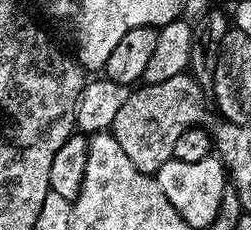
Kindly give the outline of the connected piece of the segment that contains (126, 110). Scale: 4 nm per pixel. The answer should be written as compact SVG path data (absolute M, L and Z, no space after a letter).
M187 72L160 83L143 84L131 90L129 100L121 104L110 129L117 144L121 144L125 156L133 160L133 168L153 176L159 171L161 164L173 158L177 136L204 121L202 118L207 114L209 98L203 94L206 94L205 87Z

